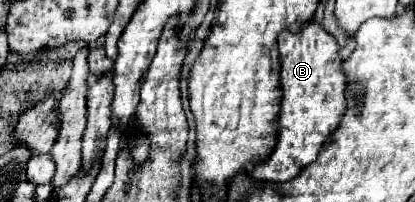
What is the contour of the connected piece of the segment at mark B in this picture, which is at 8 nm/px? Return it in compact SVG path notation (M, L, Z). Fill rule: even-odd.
M313 20L307 22L299 32L283 30L279 34L281 112L277 116L277 144L269 158L253 166L251 176L255 180L275 184L289 182L301 172L303 166L317 158L325 138L337 128L337 122L347 106L347 74L343 72L343 60L337 50L337 40Z

